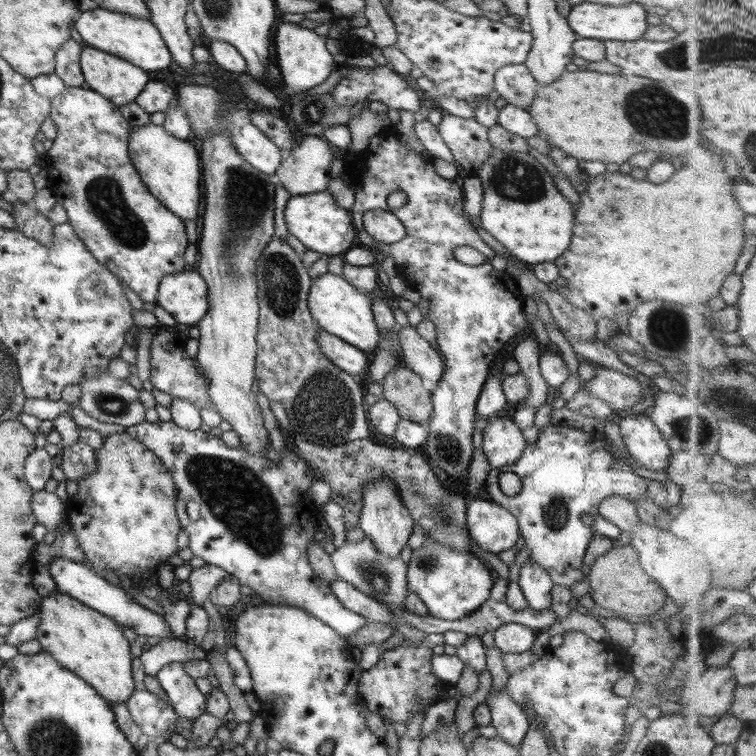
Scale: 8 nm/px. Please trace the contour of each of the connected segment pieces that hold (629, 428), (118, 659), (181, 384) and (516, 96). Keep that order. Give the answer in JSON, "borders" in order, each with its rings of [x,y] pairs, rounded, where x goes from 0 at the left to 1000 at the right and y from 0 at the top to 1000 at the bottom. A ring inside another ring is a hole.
{"borders":[[[[832,549],[817,563],[825,590],[841,611],[864,624],[882,624],[888,594],[856,550]]],[[[75,779],[56,792],[50,806],[56,811],[49,836],[54,857],[63,861],[85,884],[123,907],[147,934],[157,929],[167,930],[184,907],[176,896],[172,851],[161,839],[161,831],[146,816]]],[[[210,429],[202,434],[200,454],[200,496],[197,503],[204,509],[204,513],[221,519],[228,526],[238,525],[239,528],[250,529],[263,542],[275,538],[278,534],[282,536],[274,520],[271,500],[258,475],[246,467],[245,450],[235,443],[230,431],[225,429],[214,431]]],[[[693,83],[672,85],[655,98],[653,116],[661,128],[672,138],[696,146],[706,135],[713,112]]]]}

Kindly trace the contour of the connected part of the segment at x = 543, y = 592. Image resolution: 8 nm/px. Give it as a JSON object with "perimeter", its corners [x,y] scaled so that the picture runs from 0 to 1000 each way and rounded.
{"perimeter":[[[698,741],[688,751],[688,763],[684,767],[693,784],[701,804],[709,807],[728,806],[731,798],[729,787],[733,775],[730,766],[714,751],[714,746]]]}

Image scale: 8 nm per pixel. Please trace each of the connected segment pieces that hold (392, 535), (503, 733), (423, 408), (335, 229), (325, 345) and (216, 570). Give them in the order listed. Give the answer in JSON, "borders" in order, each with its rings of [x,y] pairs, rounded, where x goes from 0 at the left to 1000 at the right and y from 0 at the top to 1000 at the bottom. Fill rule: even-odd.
{"borders":[[[[503,634],[503,636],[481,643],[479,681],[476,681],[475,690],[476,698],[483,704],[483,709],[492,716],[497,728],[505,735],[516,735],[517,738],[528,735],[532,725],[541,718],[548,697],[542,679],[537,676],[534,668],[529,665],[526,655],[524,655],[520,638],[516,634]]],[[[669,910],[656,913],[655,915],[648,911],[644,925],[642,926],[642,931],[646,931],[646,938],[648,938],[649,959],[656,963],[659,975],[672,980],[672,984],[676,984],[687,992],[689,979],[701,966],[701,954],[697,951],[694,939],[690,939],[690,935],[685,934],[685,930],[671,917]]],[[[533,481],[509,497],[505,526],[526,541],[530,553],[549,560],[561,560],[573,546],[570,520],[558,512],[556,497]]],[[[433,251],[426,254],[385,259],[376,279],[378,300],[386,312],[402,323],[406,331],[425,337],[452,339],[460,329],[471,325],[472,307],[468,304],[464,282],[450,275]]],[[[425,434],[422,435],[419,451],[431,474],[447,484],[450,489],[466,497],[484,492],[488,480],[484,467],[479,462],[455,452],[451,447],[434,442]]],[[[278,746],[257,753],[247,767],[251,771],[251,795],[269,804],[280,780],[294,771],[299,762],[300,758],[294,751]]]]}

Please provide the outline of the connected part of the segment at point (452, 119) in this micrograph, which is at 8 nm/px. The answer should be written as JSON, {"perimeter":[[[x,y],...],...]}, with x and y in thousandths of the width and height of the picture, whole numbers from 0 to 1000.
{"perimeter":[[[586,152],[578,167],[587,188],[594,193],[601,214],[612,234],[630,234],[642,212],[652,202],[647,169],[627,156]]]}

